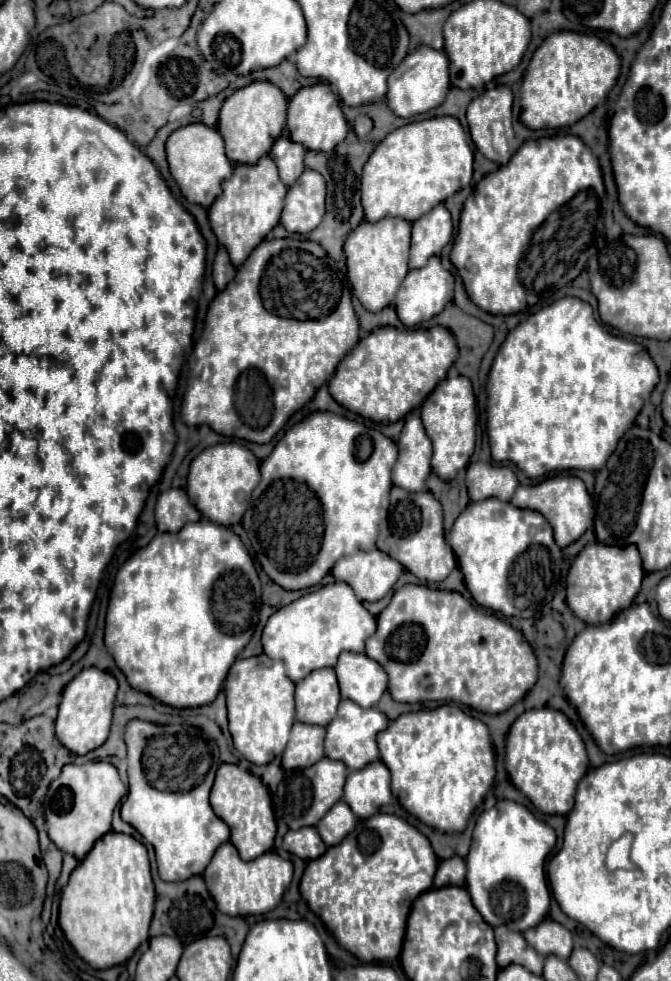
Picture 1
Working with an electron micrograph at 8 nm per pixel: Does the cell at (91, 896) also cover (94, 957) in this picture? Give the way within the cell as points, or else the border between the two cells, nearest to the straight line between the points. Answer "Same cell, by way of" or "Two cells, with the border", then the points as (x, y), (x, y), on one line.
Same cell, by way of (98, 927)

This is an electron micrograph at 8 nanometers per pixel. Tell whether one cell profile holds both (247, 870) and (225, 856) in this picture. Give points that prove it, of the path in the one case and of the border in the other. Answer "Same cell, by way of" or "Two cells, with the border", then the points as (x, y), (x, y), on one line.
Same cell, by way of (235, 864)

